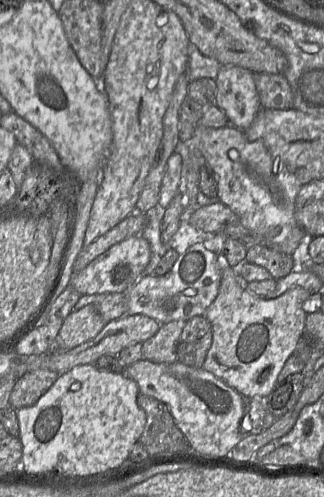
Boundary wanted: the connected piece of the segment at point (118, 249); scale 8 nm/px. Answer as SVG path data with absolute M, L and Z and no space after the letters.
M135 235L113 245L98 256L79 273L73 273L68 286L81 295L101 293L126 293L143 277L150 260L149 242L141 235Z

